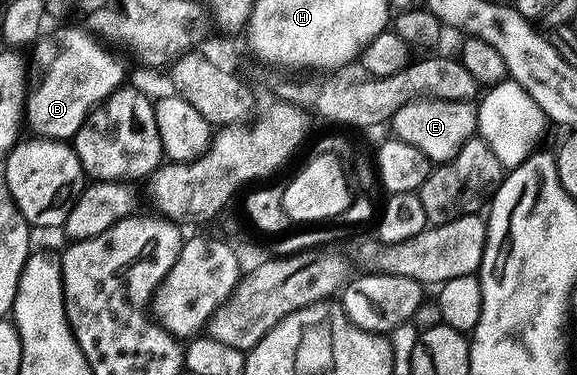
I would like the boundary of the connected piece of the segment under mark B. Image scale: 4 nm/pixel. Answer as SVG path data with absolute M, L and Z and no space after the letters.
M83 32L60 34L59 53L52 58L51 69L44 74L39 89L36 92L34 89L25 102L25 116L36 137L70 141L93 109L124 83L122 66L98 39Z

